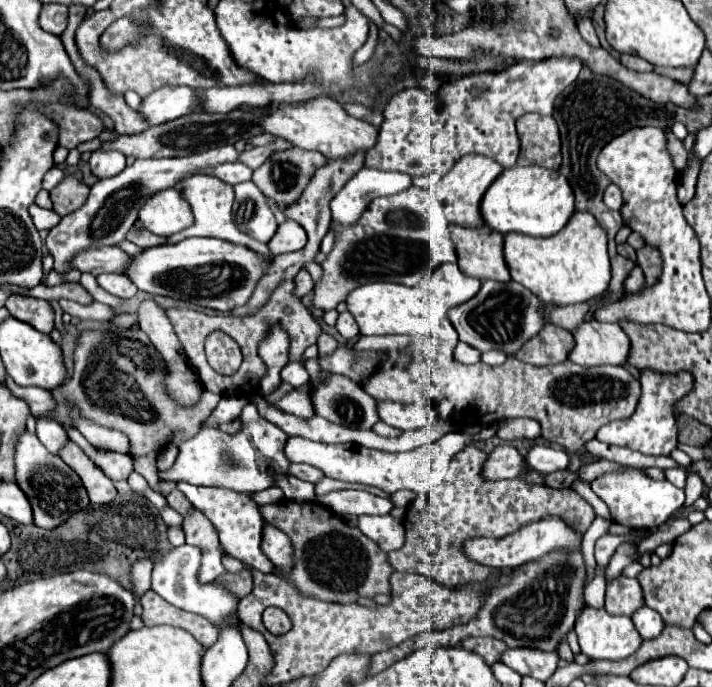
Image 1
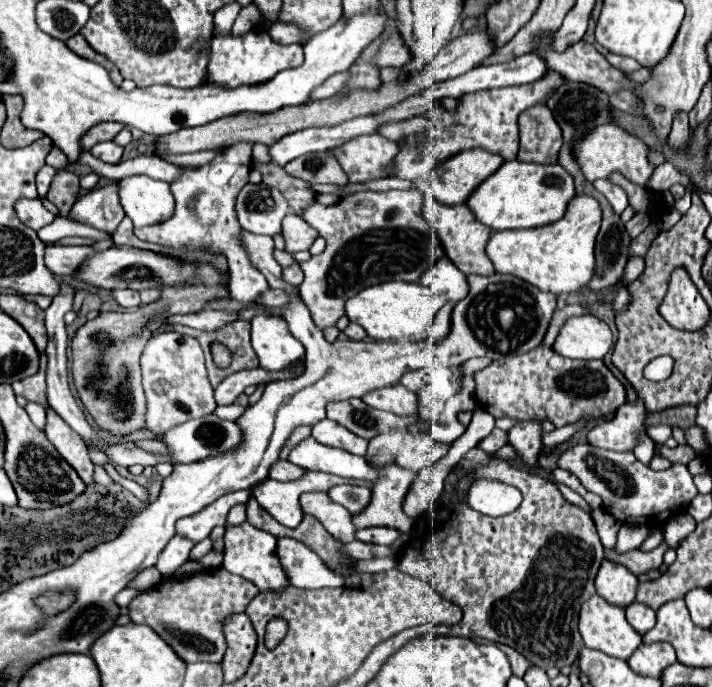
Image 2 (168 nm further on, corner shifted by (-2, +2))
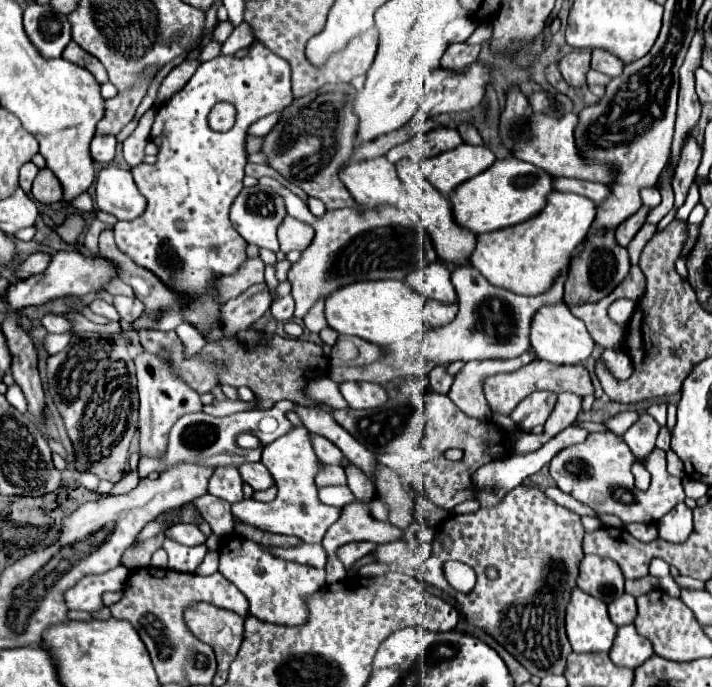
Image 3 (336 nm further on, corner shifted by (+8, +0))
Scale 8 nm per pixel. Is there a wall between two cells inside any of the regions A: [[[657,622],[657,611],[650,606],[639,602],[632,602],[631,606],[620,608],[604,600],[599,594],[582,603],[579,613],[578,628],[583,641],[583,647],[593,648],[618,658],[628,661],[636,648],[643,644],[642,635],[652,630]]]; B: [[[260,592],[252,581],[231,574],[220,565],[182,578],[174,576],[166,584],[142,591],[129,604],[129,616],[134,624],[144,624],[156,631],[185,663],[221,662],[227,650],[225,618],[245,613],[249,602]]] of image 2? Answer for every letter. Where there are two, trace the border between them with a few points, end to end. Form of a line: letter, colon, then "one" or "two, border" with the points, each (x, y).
A: two, border (625, 609), (625, 618), (641, 635)
B: one

